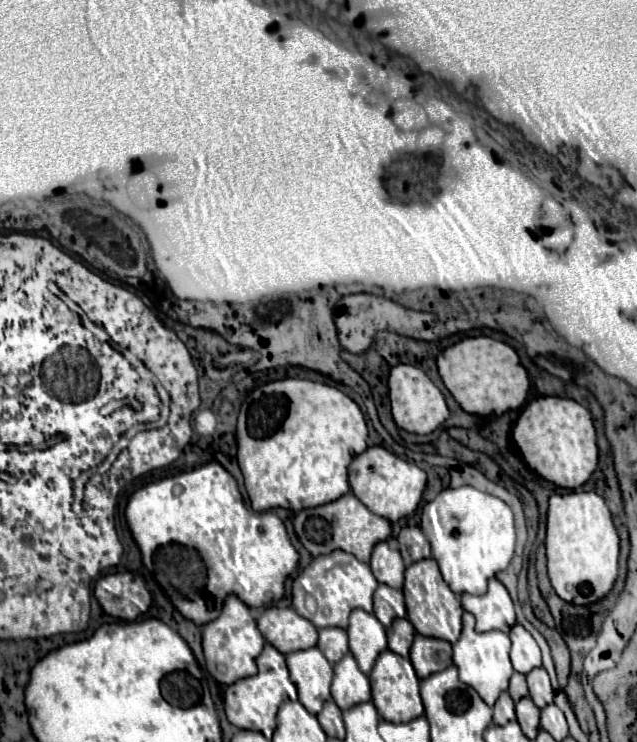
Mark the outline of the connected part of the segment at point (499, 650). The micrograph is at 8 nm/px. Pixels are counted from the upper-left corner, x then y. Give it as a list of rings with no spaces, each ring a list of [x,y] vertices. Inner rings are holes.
[[[463,613],[463,631],[459,641],[453,645],[453,663],[459,669],[459,679],[465,685],[471,685],[489,707],[493,707],[499,695],[507,691],[509,679],[515,673],[509,661],[509,649],[511,649],[511,639],[505,633],[499,633],[499,631],[477,633],[475,617],[471,613]]]

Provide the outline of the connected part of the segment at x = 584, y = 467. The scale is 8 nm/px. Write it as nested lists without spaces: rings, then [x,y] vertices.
[[[537,397],[523,409],[513,427],[513,439],[525,461],[557,487],[581,487],[597,469],[597,435],[587,407],[563,397]]]

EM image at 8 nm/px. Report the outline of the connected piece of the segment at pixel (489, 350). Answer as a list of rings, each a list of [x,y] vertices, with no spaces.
[[[467,337],[437,357],[439,375],[463,411],[481,417],[499,417],[527,403],[531,381],[513,347],[491,337]]]

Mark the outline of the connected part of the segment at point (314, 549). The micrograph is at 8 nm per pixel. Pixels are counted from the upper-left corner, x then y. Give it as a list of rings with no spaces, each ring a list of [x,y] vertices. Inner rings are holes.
[[[347,493],[341,499],[331,501],[327,505],[299,511],[293,519],[293,525],[295,525],[295,533],[297,533],[299,541],[313,557],[343,549],[343,551],[355,555],[359,561],[369,563],[373,547],[391,537],[391,523],[385,517],[371,513],[353,493]],[[327,525],[331,529],[331,539],[327,539]]]

